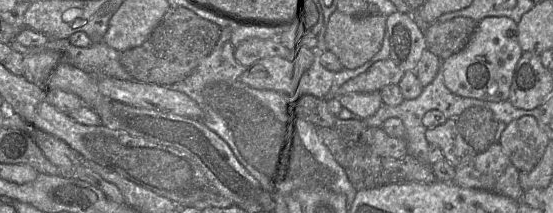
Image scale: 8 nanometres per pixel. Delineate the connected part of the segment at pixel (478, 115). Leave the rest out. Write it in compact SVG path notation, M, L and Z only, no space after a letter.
M471 106L456 119L456 125L464 140L477 153L485 151L496 142L498 122L489 108Z

